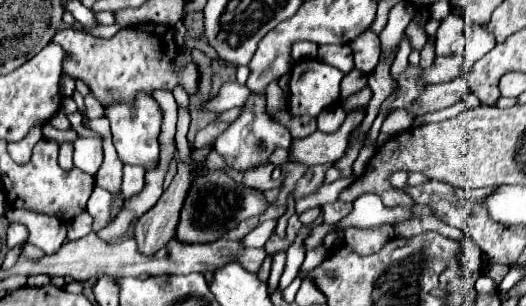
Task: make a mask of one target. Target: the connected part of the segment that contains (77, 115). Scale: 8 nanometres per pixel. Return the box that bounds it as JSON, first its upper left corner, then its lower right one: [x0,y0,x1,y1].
[67,111,93,137]

